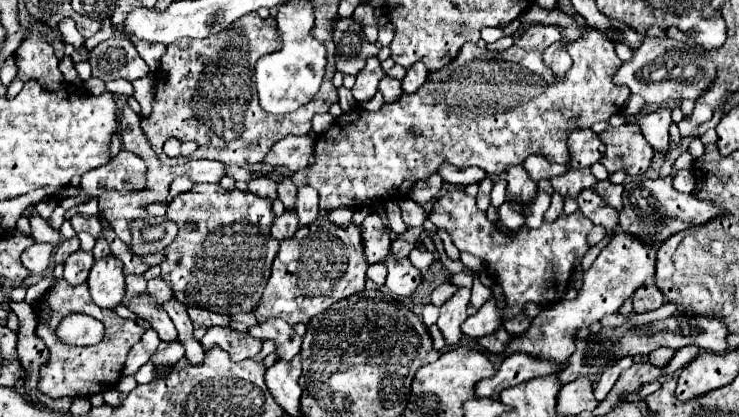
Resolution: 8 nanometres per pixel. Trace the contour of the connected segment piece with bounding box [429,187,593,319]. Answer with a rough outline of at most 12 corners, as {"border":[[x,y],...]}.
{"border":[[463,187],[429,219],[485,261],[505,319],[565,295],[589,249],[581,211],[499,233]]}

